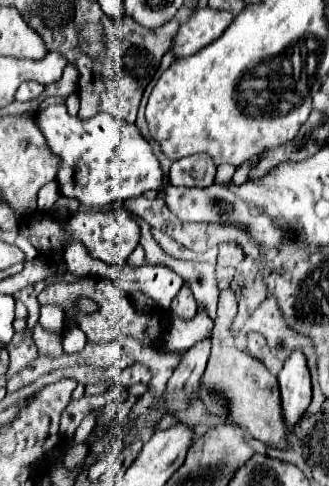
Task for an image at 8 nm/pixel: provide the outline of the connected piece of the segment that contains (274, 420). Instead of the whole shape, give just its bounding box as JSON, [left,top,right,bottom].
[203,289,291,449]

